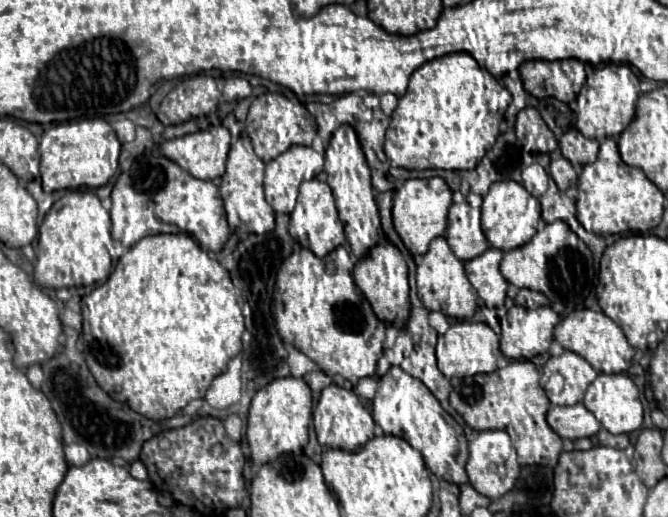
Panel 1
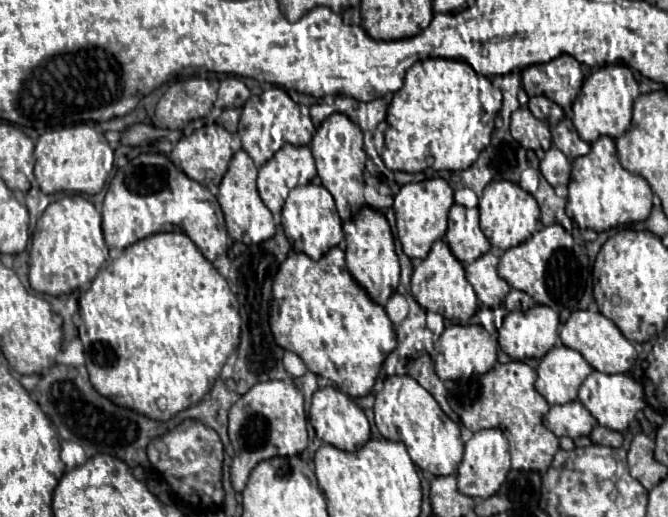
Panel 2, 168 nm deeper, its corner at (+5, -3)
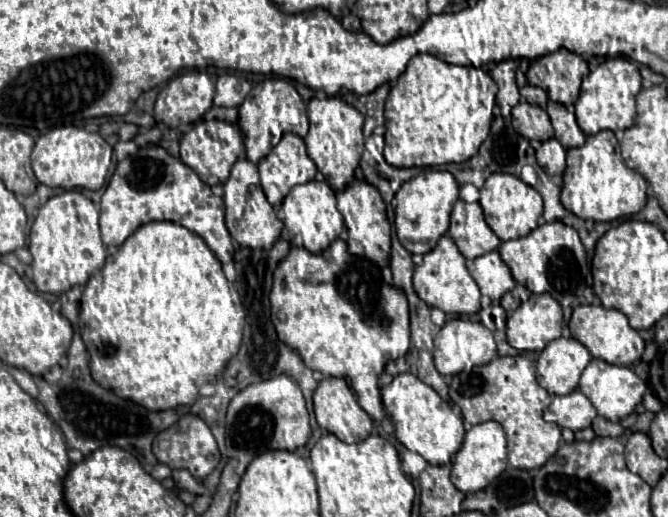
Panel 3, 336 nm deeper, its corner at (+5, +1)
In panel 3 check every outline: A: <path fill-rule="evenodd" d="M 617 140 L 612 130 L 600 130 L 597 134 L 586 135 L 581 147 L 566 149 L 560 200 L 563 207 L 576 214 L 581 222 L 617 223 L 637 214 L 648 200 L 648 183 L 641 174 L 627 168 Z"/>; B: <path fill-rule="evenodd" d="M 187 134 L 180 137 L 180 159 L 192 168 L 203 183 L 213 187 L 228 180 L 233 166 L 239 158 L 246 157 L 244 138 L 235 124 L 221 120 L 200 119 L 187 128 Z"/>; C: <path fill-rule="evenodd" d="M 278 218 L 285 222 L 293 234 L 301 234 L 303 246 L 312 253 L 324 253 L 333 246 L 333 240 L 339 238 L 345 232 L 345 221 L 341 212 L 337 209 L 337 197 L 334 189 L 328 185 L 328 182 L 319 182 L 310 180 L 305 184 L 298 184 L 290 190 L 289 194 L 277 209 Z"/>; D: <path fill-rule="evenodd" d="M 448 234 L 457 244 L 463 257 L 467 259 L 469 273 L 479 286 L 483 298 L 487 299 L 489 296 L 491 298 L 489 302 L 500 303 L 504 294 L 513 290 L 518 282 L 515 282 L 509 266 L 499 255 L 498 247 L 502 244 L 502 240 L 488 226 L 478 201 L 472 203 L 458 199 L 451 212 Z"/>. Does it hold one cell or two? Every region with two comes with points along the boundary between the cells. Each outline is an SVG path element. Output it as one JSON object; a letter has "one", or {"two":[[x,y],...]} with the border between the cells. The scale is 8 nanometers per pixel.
{"A":"one","B":"one","C":"one","D":{"two":[[497,250],[493,249],[467,261]]}}

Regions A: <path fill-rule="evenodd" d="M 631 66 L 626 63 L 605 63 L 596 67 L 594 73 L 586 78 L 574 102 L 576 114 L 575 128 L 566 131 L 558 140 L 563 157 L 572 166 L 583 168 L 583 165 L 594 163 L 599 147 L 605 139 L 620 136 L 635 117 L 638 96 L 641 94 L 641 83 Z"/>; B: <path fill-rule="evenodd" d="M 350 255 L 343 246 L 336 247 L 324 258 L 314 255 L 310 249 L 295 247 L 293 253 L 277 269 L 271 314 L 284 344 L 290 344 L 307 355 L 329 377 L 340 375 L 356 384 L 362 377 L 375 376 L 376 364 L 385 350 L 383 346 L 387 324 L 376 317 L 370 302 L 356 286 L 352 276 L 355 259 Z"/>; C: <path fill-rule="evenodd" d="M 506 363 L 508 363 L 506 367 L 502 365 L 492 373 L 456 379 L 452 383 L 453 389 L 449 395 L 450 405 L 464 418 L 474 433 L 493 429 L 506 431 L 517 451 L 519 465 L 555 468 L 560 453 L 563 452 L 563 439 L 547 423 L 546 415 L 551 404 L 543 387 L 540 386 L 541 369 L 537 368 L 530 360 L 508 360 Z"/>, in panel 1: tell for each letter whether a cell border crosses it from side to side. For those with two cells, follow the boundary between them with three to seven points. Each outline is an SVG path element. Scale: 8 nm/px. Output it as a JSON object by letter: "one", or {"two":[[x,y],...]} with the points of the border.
{"A":{"two":[[575,128],[587,138],[593,138],[599,144]]},"B":"one","C":"one"}

